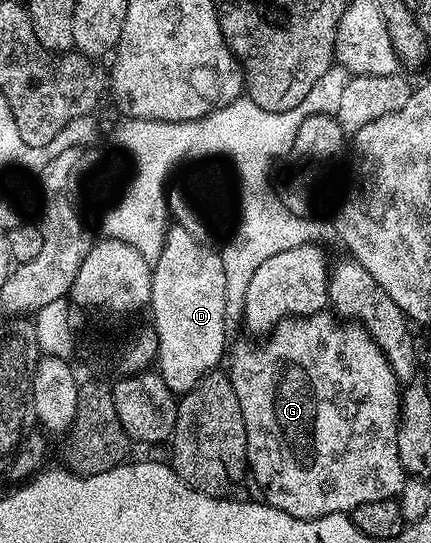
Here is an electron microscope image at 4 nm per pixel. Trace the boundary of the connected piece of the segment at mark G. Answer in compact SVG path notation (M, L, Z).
M322 311L314 313L313 316L297 316L295 318L282 320L272 329L267 339L263 342L254 343L258 344L240 344L237 346L236 353L232 356L230 375L232 377L232 385L234 386L234 394L238 394L238 406L242 406L242 422L246 422L246 446L248 447L248 467L250 469L250 476L251 479L252 476L256 479L256 484L260 487L261 494L264 495L261 496L263 503L269 504L272 508L282 510L286 514L290 514L299 520L317 520L318 518L329 516L335 512L351 514L358 506L362 506L362 502L378 502L379 500L390 500L399 497L406 479L406 473L402 466L402 462L398 462L398 430L400 429L400 398L402 395L402 384L401 381L396 379L396 375L390 366L390 362L386 358L386 354L378 347L378 345L376 345L371 334L367 332L361 324L355 322L341 322L335 315L329 314L327 311Z

